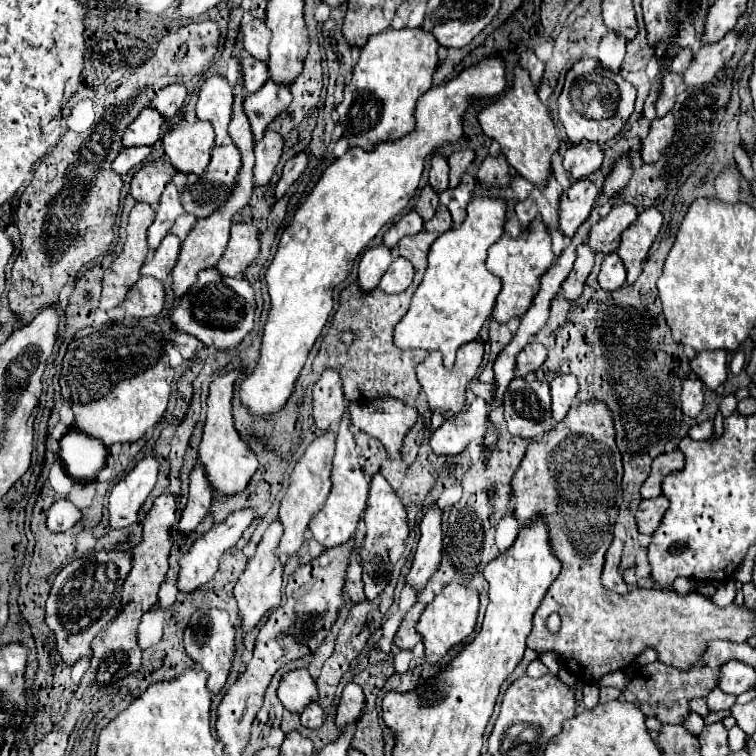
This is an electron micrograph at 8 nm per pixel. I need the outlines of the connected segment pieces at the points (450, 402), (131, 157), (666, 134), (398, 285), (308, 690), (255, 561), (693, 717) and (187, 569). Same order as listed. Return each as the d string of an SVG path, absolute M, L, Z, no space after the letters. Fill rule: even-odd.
M472 341L472 343L466 343L464 347L460 347L456 363L454 363L452 369L444 369L444 365L440 363L440 355L436 355L436 351L430 353L420 363L420 367L418 367L418 381L420 381L422 391L428 397L430 411L442 411L444 417L452 417L452 415L458 415L464 409L464 403L466 403L466 385L476 375L476 371L478 371L478 367L482 363L482 355L484 355L482 343Z
M130 147L130 149L122 149L118 153L118 157L112 163L112 171L118 175L126 175L132 167L140 167L142 163L148 161L152 149L150 147Z
M668 113L664 117L656 117L650 125L650 133L640 141L640 157L646 163L654 163L662 157L664 149L670 145L674 135L674 117Z
M398 257L398 259L392 261L388 271L382 275L378 287L384 293L402 293L412 285L412 279L414 279L412 263L404 257Z
M294 669L294 671L286 673L280 679L280 685L278 685L276 693L278 693L280 703L292 713L304 711L304 707L308 703L314 703L316 695L318 695L314 679L304 669Z
M276 519L266 529L262 541L256 547L254 557L248 561L248 567L244 569L244 573L240 575L240 579L234 587L234 597L238 601L238 609L242 615L242 629L246 633L252 631L266 613L270 613L272 609L276 609L280 605L280 585L282 585L284 567L282 567L282 561L274 553L280 543L280 537L282 537L282 523L280 523L280 519Z
M690 711L690 715L684 719L684 723L682 723L692 735L700 735L702 733L702 729L704 729L704 719L698 715L698 713L694 713L694 711Z
M250 509L236 511L224 523L214 525L212 531L208 531L204 537L196 539L192 549L180 559L180 571L178 571L178 579L176 579L178 581L178 589L182 593L190 593L190 591L196 591L198 587L202 587L204 583L208 583L214 577L214 573L218 571L218 561L224 555L224 551L228 551L240 539L240 535L248 529L252 519L254 519L254 513Z

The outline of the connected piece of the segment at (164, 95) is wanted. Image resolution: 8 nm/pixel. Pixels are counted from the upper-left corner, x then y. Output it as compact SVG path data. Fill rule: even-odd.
M168 85L162 91L156 93L156 97L148 103L148 107L156 109L162 117L172 119L174 113L178 113L178 109L182 107L186 99L186 87L184 85Z

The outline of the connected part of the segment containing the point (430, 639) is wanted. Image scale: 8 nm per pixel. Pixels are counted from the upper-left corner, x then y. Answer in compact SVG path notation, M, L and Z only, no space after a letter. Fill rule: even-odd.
M448 583L440 593L436 593L434 599L422 611L420 621L416 625L418 633L424 637L428 661L436 663L450 651L450 647L458 645L462 639L472 635L474 625L476 625L476 615L478 615L478 591L476 589L468 589L460 583Z

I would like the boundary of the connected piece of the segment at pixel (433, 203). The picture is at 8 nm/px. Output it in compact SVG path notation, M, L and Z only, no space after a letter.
M426 185L426 187L420 191L420 197L418 197L418 201L416 201L416 211L420 213L420 217L422 217L424 221L428 221L428 219L432 219L436 207L438 207L438 195L436 195L436 191L434 191L430 185Z

